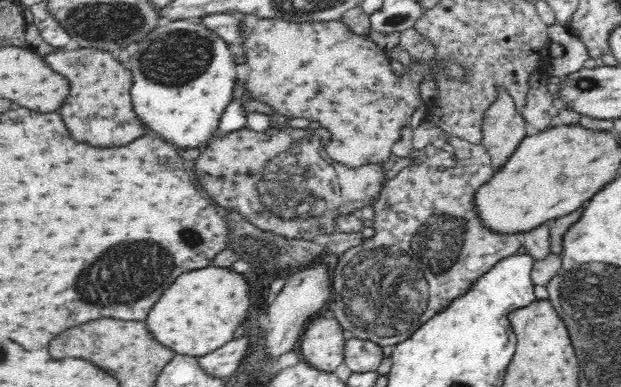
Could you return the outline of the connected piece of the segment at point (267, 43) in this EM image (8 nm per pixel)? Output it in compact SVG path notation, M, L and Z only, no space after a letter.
M264 18L258 20L258 25L252 32L248 32L243 42L243 47L246 52L246 64L250 68L250 75L246 82L246 88L248 93L254 95L255 100L260 102L266 102L270 106L276 108L278 114L284 114L284 116L292 116L292 118L310 118L310 120L320 122L321 126L331 132L330 137L326 139L328 144L324 146L324 152L327 153L329 160L335 162L341 162L351 168L358 168L358 166L364 166L364 164L378 164L378 162L389 162L388 156L390 156L392 145L394 145L400 138L400 130L402 126L408 124L411 120L412 112L416 110L416 106L420 104L422 98L419 92L419 85L422 80L426 78L434 79L432 75L432 63L414 63L410 70L405 69L404 74L401 77L394 74L390 69L390 59L387 51L383 51L376 43L373 36L359 35L352 30L348 29L340 20L330 22L316 22L316 24L297 24L296 22L286 22L286 20L270 20Z

